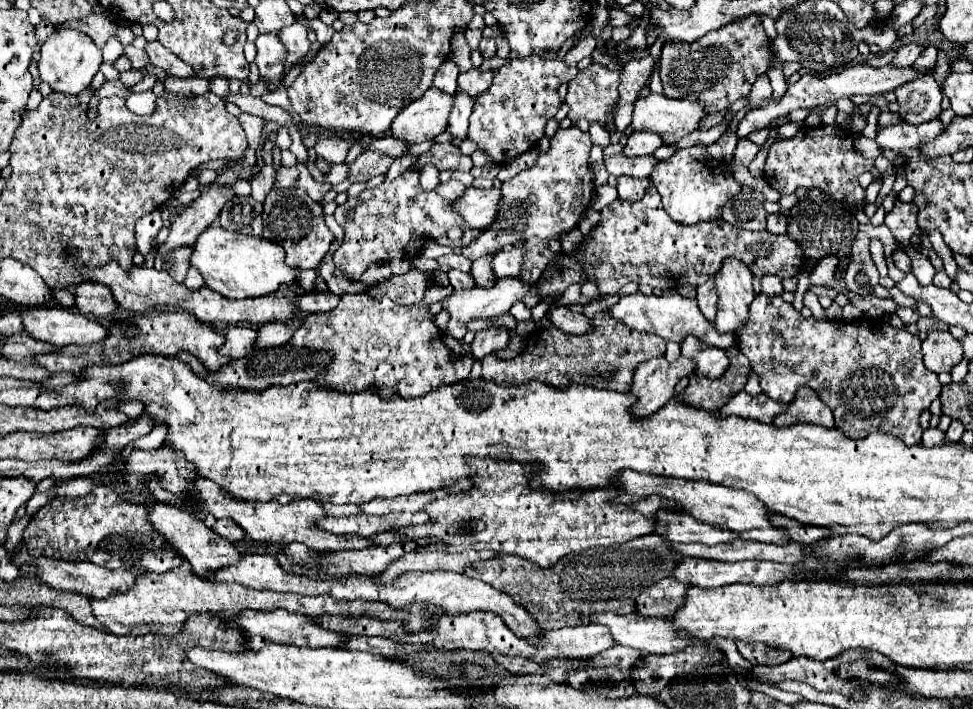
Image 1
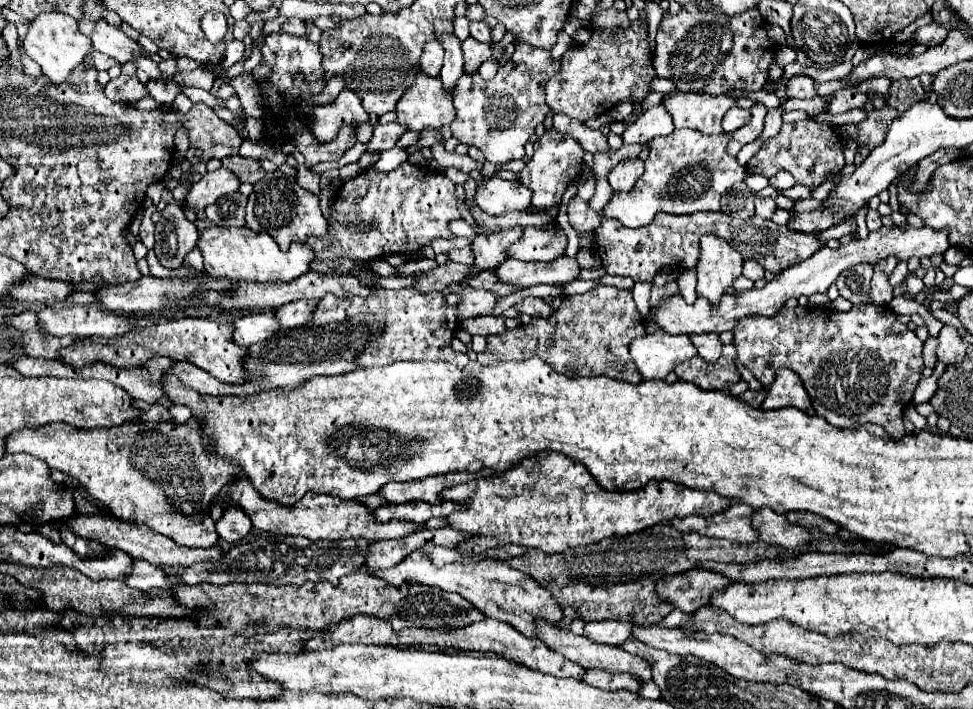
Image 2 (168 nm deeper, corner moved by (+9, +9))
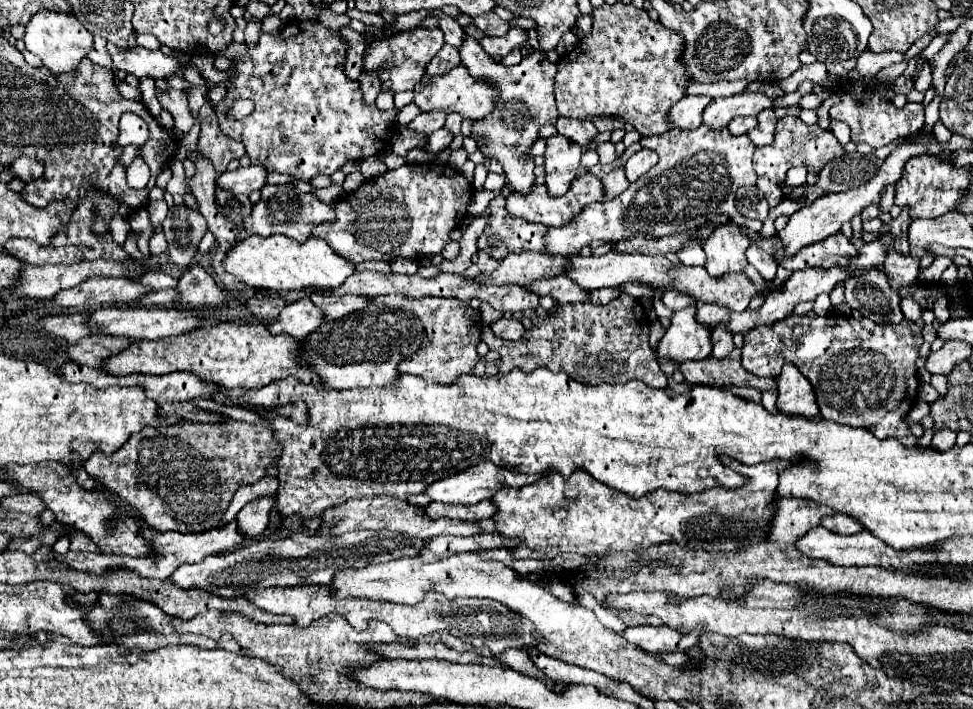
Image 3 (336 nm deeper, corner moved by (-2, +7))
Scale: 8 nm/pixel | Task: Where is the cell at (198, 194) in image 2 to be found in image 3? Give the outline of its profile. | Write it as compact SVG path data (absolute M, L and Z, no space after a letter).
M250 165L250 167L238 167L236 171L222 173L216 179L216 185L218 189L228 189L234 193L250 195L252 191L264 187L264 179L266 179L266 169L258 165Z

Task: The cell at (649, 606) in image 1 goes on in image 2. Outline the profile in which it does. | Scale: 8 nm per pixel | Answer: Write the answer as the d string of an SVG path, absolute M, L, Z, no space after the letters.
M693 569L683 573L683 577L671 577L671 581L657 583L657 595L669 601L675 609L693 613L701 605L707 605L711 595L723 591L733 581L721 573L709 569Z

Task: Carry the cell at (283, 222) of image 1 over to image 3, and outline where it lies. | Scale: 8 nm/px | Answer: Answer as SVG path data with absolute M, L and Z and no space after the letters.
M286 183L286 185L266 185L262 189L262 197L252 209L252 217L244 221L244 229L250 235L256 233L256 235L268 237L268 235L280 233L298 243L304 243L312 235L312 229L324 221L334 221L334 209L318 201L312 193L302 193L292 183Z

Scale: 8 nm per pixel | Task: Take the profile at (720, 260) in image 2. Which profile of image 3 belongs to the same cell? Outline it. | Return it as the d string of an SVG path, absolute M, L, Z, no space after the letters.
M734 223L718 227L704 243L706 271L712 277L722 277L726 273L742 273L748 265L748 247L750 239L746 239L746 235L742 235Z

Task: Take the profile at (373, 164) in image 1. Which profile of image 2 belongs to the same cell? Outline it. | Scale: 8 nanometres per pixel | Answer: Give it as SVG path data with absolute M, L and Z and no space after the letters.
M397 121L387 123L387 125L377 125L367 147L369 147L369 151L387 151L387 149L395 147L395 143L399 141L399 137L405 131L407 131L407 125L401 125Z

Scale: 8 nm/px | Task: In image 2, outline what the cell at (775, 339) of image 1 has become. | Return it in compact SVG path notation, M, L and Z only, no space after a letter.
M885 305L853 307L847 313L839 313L825 307L795 307L785 309L779 317L743 317L733 329L737 347L737 361L747 367L765 387L771 385L779 367L793 369L813 403L819 417L839 429L851 429L865 423L881 425L893 439L905 437L903 409L911 403L913 391L921 379L923 343L903 323L897 321L895 313Z

